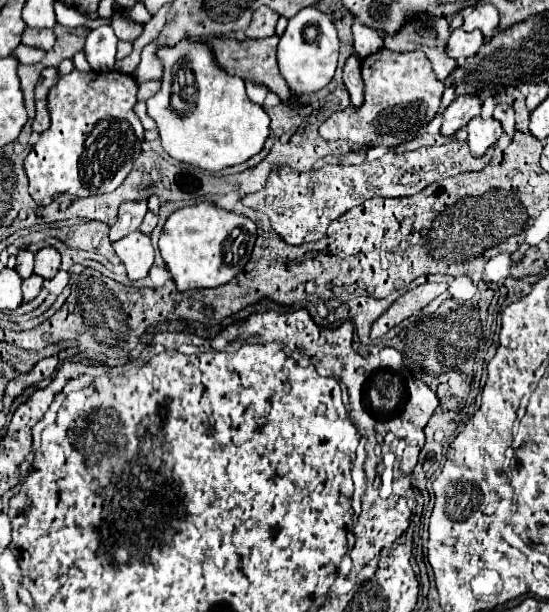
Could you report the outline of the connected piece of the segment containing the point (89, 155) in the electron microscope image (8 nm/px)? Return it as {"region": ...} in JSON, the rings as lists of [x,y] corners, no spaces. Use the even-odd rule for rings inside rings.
{"region":[[[72,70],[66,76],[60,76],[58,86],[54,86],[48,94],[50,108],[50,128],[42,132],[40,140],[32,146],[32,152],[24,160],[24,170],[30,180],[30,196],[40,206],[48,206],[60,194],[74,196],[96,196],[112,192],[120,186],[120,182],[130,174],[136,158],[142,152],[144,128],[140,118],[132,110],[138,102],[138,84],[134,76],[122,74],[116,70],[110,72],[78,72]]]}

